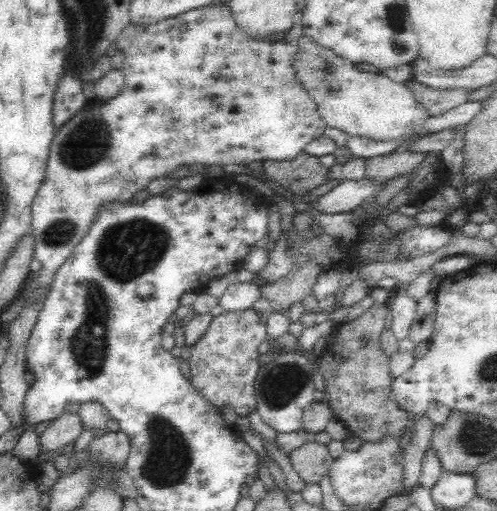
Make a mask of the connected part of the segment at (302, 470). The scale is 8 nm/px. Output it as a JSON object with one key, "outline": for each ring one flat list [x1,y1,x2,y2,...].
{"outline":[[315,440,296,448,289,457,304,484,319,484,329,474,330,466,335,461,330,456,328,447]]}

